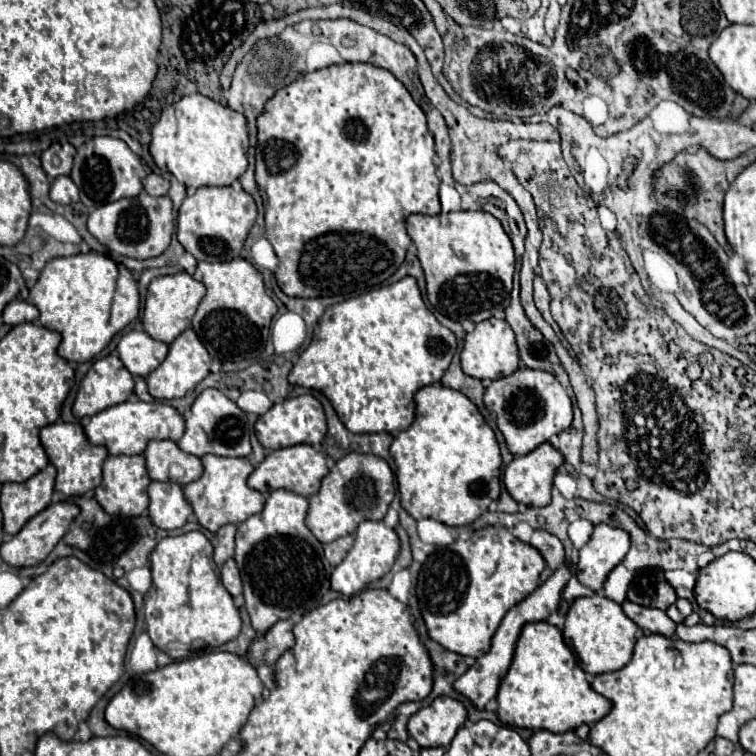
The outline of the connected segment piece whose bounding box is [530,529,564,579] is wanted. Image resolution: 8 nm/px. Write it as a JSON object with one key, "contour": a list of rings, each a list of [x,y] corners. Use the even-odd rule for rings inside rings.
{"contour":[[[536,529],[530,545],[534,545],[546,559],[546,571],[544,571],[542,579],[546,579],[552,571],[556,571],[558,567],[564,565],[564,547],[556,535],[552,535],[544,529]]]}

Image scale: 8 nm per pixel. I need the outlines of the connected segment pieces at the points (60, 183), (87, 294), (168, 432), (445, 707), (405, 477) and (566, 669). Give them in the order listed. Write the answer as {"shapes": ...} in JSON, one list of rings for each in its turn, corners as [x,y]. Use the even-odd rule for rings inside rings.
{"shapes":[[[[60,175],[52,181],[50,185],[50,197],[52,201],[56,203],[62,203],[62,205],[68,205],[68,203],[74,203],[78,201],[78,189],[74,185],[74,181],[66,175]]],[[[96,251],[72,257],[56,257],[46,263],[46,267],[40,271],[36,285],[30,289],[28,301],[40,309],[40,325],[62,335],[58,353],[66,361],[84,363],[94,359],[110,343],[114,333],[122,331],[132,319],[138,317],[140,295],[136,279],[124,265],[118,267],[108,255]]],[[[130,399],[110,409],[104,409],[96,413],[84,427],[88,441],[92,445],[104,445],[110,455],[140,455],[144,453],[148,441],[152,439],[178,441],[184,435],[184,429],[186,429],[184,417],[174,407],[160,401],[146,403],[140,399]]],[[[436,697],[430,707],[412,715],[408,733],[420,747],[448,747],[466,717],[466,707],[460,701],[452,697]]],[[[440,383],[426,385],[416,393],[416,419],[414,423],[400,431],[390,445],[390,453],[396,463],[396,479],[398,491],[402,499],[402,507],[414,517],[430,517],[444,525],[458,527],[470,525],[484,511],[488,511],[490,503],[500,497],[500,447],[492,427],[484,421],[478,407],[464,397],[464,393],[456,389],[448,389]]],[[[546,621],[528,623],[516,643],[514,661],[508,675],[498,689],[498,717],[504,725],[546,729],[552,733],[566,733],[578,729],[582,723],[600,721],[612,703],[592,691],[584,669],[578,665],[572,649],[564,643],[562,631]]]]}

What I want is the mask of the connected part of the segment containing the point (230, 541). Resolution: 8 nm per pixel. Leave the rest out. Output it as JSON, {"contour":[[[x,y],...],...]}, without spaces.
{"contour":[[[224,525],[216,533],[216,537],[218,537],[218,545],[214,549],[216,565],[224,565],[224,561],[234,555],[234,535],[236,535],[236,525]]]}

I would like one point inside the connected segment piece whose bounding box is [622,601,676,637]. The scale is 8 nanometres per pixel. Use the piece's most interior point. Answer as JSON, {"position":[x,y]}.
{"position":[653,620]}

